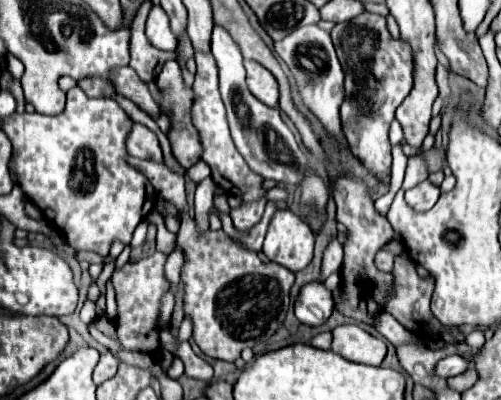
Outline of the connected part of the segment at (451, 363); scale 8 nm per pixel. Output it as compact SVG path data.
M458 354L454 356L446 356L442 362L438 362L438 376L444 376L444 378L450 378L450 376L458 376L462 372L466 372L470 368L470 362Z

